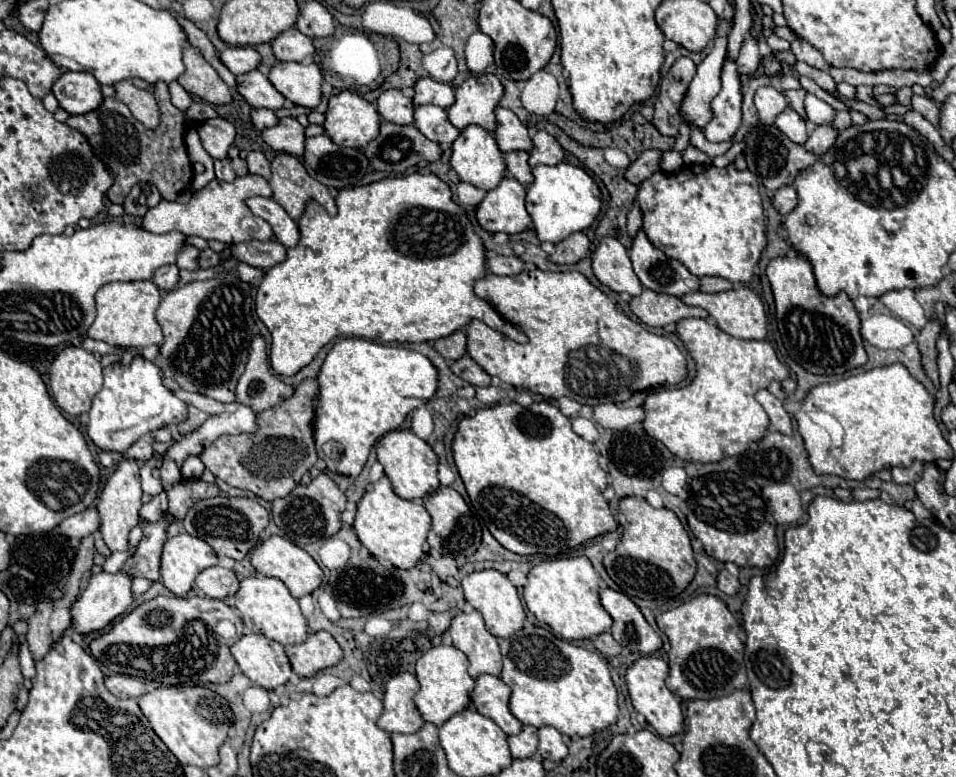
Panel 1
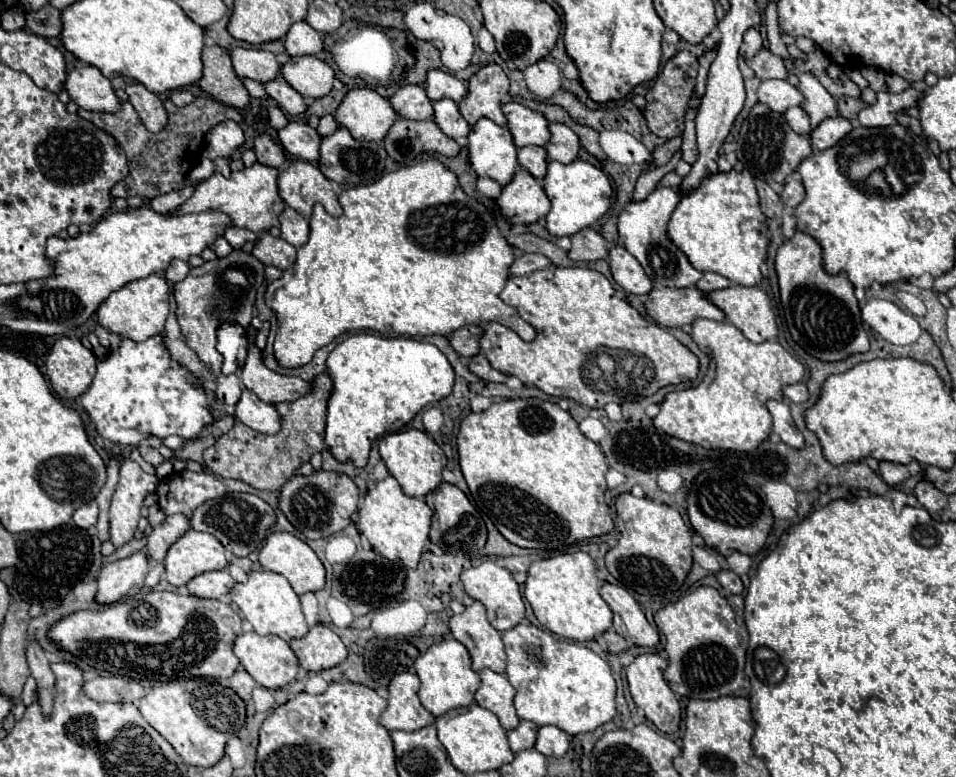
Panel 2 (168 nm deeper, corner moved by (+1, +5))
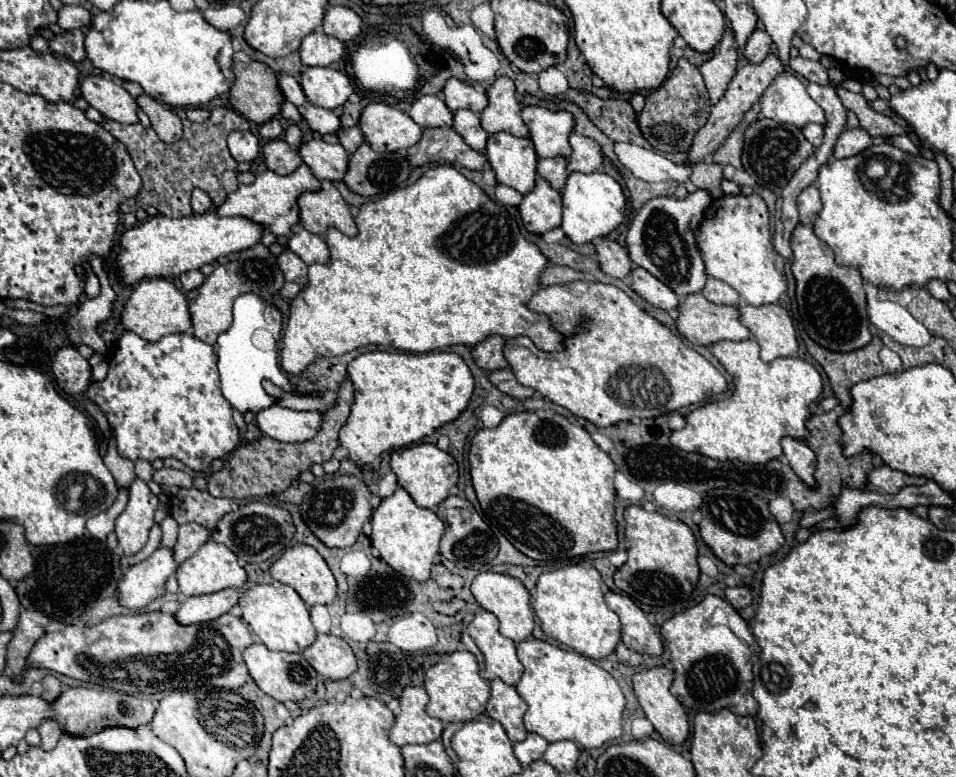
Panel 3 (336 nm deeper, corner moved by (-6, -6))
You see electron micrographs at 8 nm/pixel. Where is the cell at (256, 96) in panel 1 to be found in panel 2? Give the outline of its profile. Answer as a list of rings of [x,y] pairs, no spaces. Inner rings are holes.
[[[284,79],[280,81],[270,81],[270,85],[266,85],[266,91],[270,95],[270,99],[274,99],[282,111],[286,111],[288,115],[302,115],[306,113],[308,105],[306,105],[306,99],[296,91],[292,89]]]

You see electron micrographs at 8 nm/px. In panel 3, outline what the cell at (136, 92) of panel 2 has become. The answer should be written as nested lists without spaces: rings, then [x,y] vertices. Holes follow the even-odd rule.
[[[141,94],[137,98],[137,106],[149,116],[151,128],[157,132],[157,136],[163,142],[177,142],[181,138],[181,118],[161,102],[153,100],[147,94]]]

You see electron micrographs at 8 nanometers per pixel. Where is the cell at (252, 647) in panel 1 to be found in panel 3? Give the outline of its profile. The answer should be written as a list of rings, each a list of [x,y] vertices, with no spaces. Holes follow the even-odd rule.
[[[251,644],[245,652],[243,652],[245,664],[249,668],[251,678],[255,680],[255,684],[269,694],[271,698],[275,698],[277,702],[285,702],[285,700],[293,700],[293,702],[301,702],[303,698],[307,698],[309,694],[313,694],[315,686],[317,686],[317,672],[313,670],[313,666],[301,656],[301,654],[291,654],[291,652],[273,652],[269,648],[265,648],[265,644]]]

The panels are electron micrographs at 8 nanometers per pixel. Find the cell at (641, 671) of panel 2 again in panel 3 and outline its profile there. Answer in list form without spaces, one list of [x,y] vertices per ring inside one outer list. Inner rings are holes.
[[[657,666],[657,668],[637,672],[633,676],[633,690],[637,694],[637,700],[639,700],[645,716],[651,720],[651,724],[661,734],[661,738],[667,744],[683,744],[689,736],[689,718],[687,718],[681,702],[669,692],[671,682],[673,682],[673,672],[665,666]]]

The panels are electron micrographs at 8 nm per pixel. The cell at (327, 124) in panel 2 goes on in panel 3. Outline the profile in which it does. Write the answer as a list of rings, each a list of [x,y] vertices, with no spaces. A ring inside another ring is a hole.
[[[357,126],[353,128],[341,128],[341,132],[337,132],[337,138],[339,138],[339,144],[347,150],[347,152],[355,152],[357,146],[363,142],[363,134]]]

